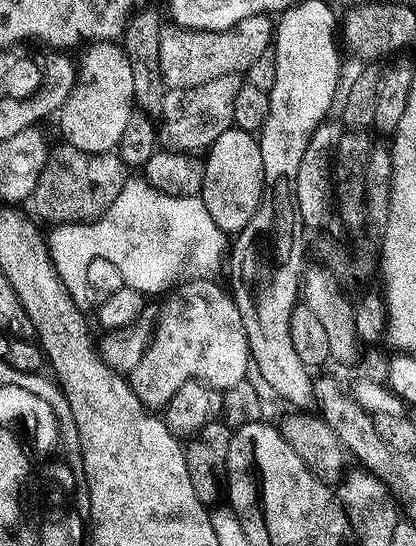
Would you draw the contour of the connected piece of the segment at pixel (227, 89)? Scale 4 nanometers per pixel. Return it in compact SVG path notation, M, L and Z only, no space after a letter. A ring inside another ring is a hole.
M234 73L209 79L209 83L201 83L201 87L168 89L163 96L163 110L157 121L158 144L165 149L176 149L178 153L198 154L210 149L217 135L234 126L233 103L244 83L244 78Z

